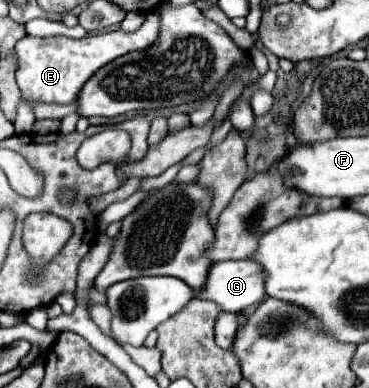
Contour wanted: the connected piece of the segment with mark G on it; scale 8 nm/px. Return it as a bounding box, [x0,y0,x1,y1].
[195,260,265,312]

